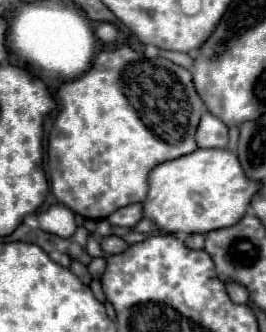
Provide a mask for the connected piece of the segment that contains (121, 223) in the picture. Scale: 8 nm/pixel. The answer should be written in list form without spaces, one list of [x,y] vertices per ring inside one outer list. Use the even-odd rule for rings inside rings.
[[[141,203],[127,205],[127,207],[117,209],[115,213],[111,213],[107,219],[115,227],[135,227],[143,219],[143,205]]]

